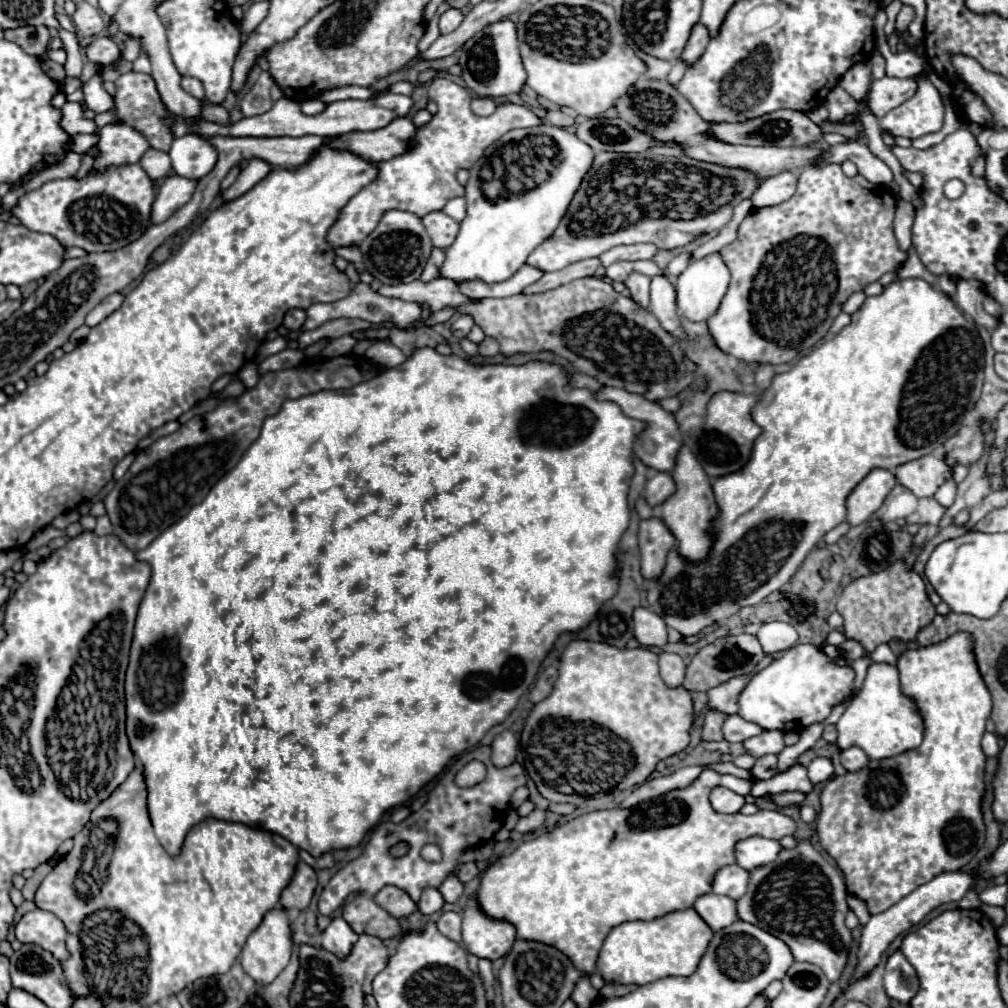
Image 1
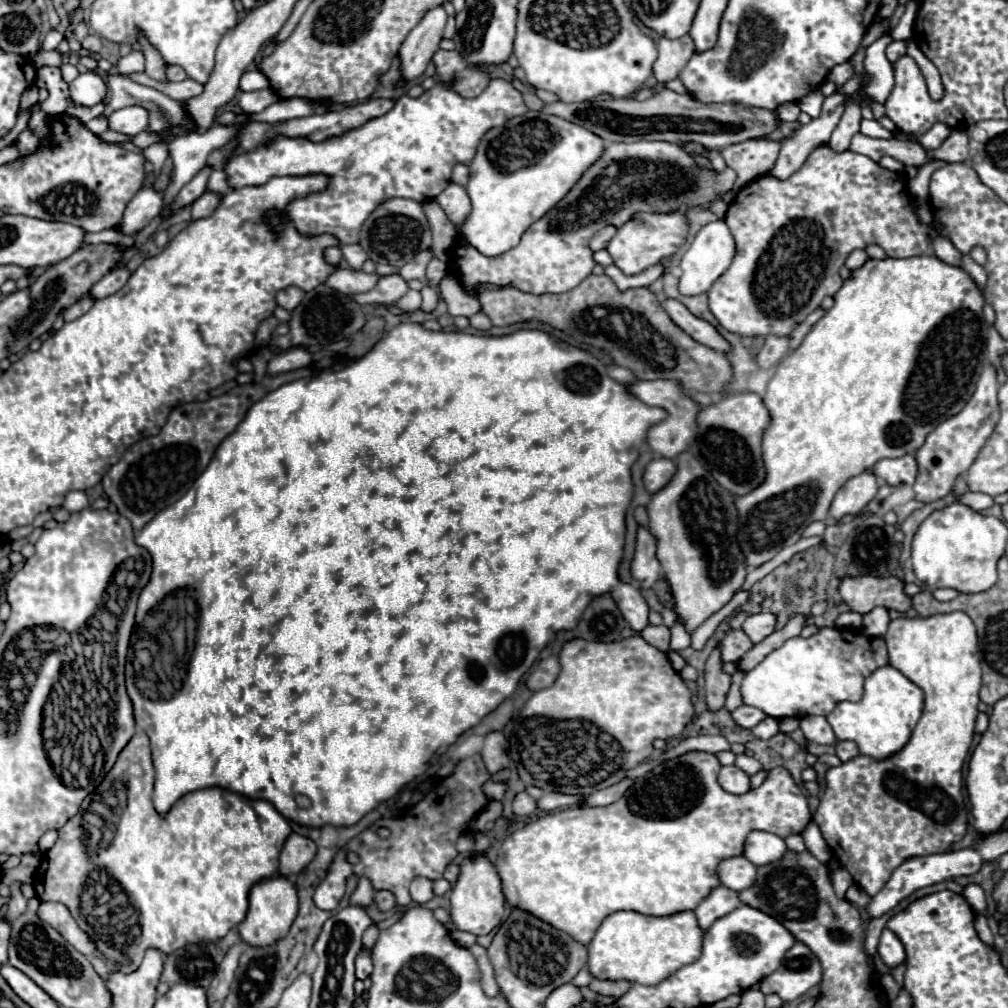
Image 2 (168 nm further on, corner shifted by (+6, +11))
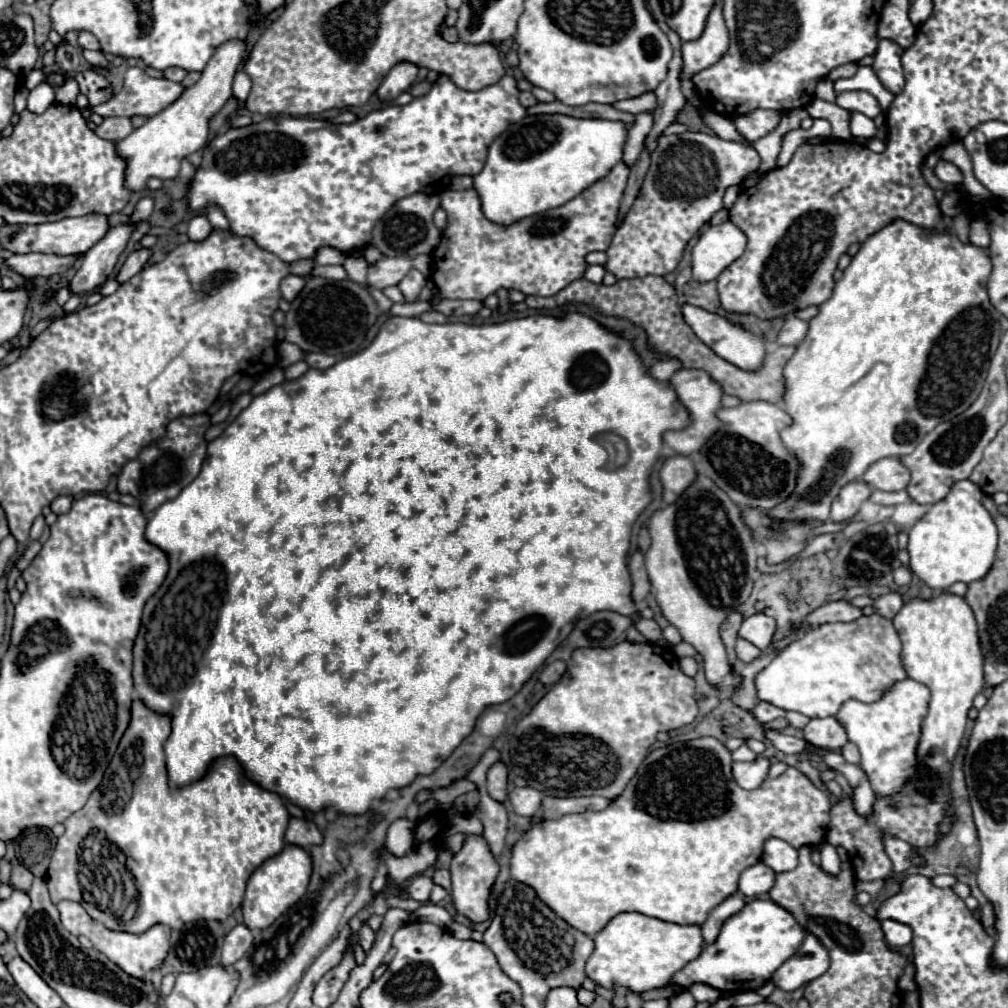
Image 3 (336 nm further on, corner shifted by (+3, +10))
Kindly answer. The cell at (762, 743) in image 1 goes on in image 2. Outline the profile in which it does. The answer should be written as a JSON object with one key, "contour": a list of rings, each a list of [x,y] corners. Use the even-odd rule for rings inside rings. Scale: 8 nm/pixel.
{"contour":[[[766,717],[762,723],[758,723],[758,725],[752,729],[752,733],[754,733],[758,739],[770,739],[770,737],[774,737],[778,731],[780,731],[780,729],[778,729],[778,719],[774,719],[774,717]]]}

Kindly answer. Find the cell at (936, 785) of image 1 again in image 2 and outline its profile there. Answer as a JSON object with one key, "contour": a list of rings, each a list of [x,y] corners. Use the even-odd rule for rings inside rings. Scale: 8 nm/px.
{"contour":[[[962,611],[930,615],[930,617],[898,617],[892,619],[884,635],[888,643],[890,665],[906,675],[924,691],[924,711],[912,731],[910,741],[896,755],[876,761],[864,755],[852,761],[832,767],[826,773],[826,791],[814,813],[814,821],[820,827],[824,839],[834,849],[840,863],[846,865],[854,883],[874,897],[884,881],[892,875],[892,869],[908,857],[944,853],[966,833],[968,811],[962,797],[962,765],[972,745],[974,723],[978,715],[978,691],[980,691],[980,659],[978,639],[972,619]]]}

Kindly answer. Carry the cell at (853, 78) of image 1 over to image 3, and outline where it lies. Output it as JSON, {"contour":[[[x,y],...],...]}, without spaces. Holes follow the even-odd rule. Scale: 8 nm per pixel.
{"contour":[[[843,64],[843,66],[837,66],[835,70],[831,70],[829,78],[835,82],[839,78],[851,78],[851,76],[855,76],[855,72],[857,72],[857,64]]]}

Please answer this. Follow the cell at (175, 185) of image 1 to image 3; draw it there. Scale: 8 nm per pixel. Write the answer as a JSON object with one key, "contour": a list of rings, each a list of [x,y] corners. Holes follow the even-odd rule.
{"contour":[[[121,222],[115,228],[111,228],[105,238],[101,238],[87,254],[83,260],[83,266],[77,270],[73,280],[69,282],[69,290],[77,294],[87,294],[101,286],[115,270],[115,264],[119,256],[123,254],[131,234],[135,232],[137,222]]]}

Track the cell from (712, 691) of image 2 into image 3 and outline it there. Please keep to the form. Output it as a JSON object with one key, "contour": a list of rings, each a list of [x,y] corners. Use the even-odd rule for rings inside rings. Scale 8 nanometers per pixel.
{"contour":[[[733,612],[733,614],[729,614],[725,618],[725,622],[721,626],[721,640],[723,640],[725,648],[727,648],[727,656],[729,656],[729,662],[731,662],[733,668],[739,662],[739,658],[735,654],[735,640],[737,640],[737,632],[739,632],[741,622],[743,622],[743,616],[737,614],[737,612]]]}

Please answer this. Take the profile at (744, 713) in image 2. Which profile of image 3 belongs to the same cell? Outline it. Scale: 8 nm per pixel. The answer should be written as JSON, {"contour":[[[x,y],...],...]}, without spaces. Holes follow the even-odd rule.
{"contour":[[[759,702],[759,704],[751,710],[751,714],[753,714],[753,718],[755,718],[759,724],[765,724],[765,722],[771,722],[771,720],[775,720],[775,718],[783,718],[783,716],[785,716],[785,712],[783,712],[781,708],[775,708],[775,706],[767,704],[767,702]]]}

